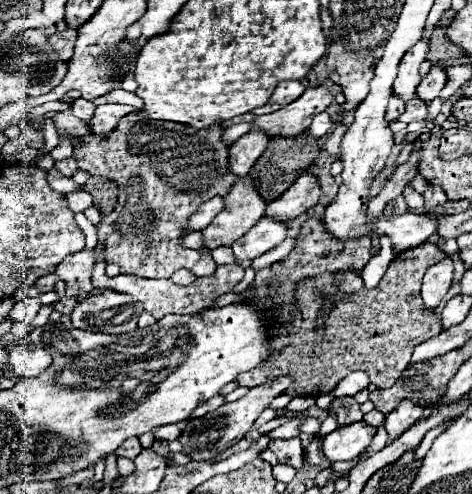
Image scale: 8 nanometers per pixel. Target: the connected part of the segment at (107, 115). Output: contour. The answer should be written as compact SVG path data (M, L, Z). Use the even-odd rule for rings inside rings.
M102 104L102 106L96 106L96 112L94 112L92 120L90 120L90 128L98 136L106 136L112 128L116 128L120 118L130 114L132 110L134 108L126 106L126 104Z

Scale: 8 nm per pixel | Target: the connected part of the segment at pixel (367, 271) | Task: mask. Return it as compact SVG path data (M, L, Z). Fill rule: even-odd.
M382 238L382 240L380 240L380 246L382 246L380 254L378 254L378 256L372 256L372 260L370 260L366 266L364 266L364 270L362 270L362 280L364 280L364 284L366 284L366 286L372 286L372 288L374 288L374 286L380 282L380 278L384 276L388 262L394 260L394 250L392 250L392 246L390 246L390 240L388 240L388 238Z

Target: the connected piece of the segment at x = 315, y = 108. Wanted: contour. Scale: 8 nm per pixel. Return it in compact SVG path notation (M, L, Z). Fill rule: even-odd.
M326 80L322 86L306 88L304 94L298 100L294 100L292 104L276 110L272 114L256 116L252 120L252 128L262 130L270 138L276 138L276 136L296 138L310 128L312 118L316 114L324 112L340 90L342 88L330 80Z

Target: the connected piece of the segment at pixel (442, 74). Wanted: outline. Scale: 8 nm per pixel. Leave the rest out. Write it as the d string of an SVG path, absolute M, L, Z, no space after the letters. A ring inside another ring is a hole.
M434 66L426 78L422 78L422 82L418 84L416 96L424 102L432 102L434 98L438 98L440 90L446 84L446 70L442 66Z

